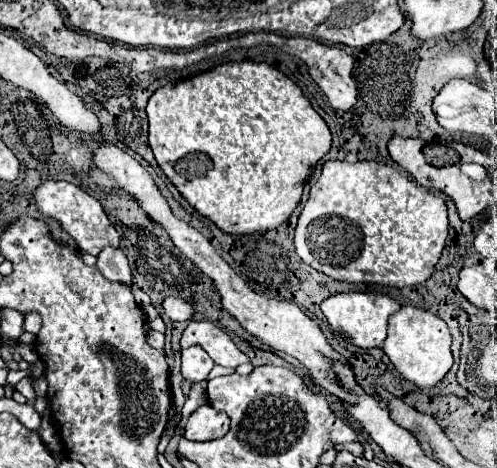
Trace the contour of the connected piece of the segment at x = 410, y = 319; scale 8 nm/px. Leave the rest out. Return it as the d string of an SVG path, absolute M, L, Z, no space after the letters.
M404 305L398 313L390 317L388 325L388 337L384 341L384 353L406 381L414 383L420 389L434 387L438 381L444 379L444 375L452 367L452 351L450 351L450 331L446 323L432 315L430 311Z

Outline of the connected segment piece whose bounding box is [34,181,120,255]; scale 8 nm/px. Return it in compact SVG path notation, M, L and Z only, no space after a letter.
M42 181L34 189L34 205L42 217L58 221L62 225L62 229L74 237L80 251L98 255L104 247L120 249L120 233L106 217L100 201L94 199L92 195L88 195L78 185L68 183L68 181Z

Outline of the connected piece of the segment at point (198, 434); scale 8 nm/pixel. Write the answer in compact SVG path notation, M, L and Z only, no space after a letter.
M202 405L188 417L184 429L188 441L212 441L228 433L230 419L226 413L212 409L212 405Z

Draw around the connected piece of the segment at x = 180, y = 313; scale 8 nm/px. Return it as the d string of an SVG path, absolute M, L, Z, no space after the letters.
M166 297L162 307L164 307L164 313L170 317L170 321L188 321L194 313L192 307L178 297Z

